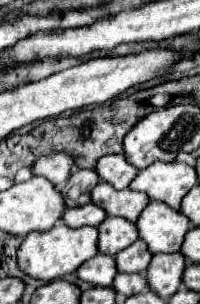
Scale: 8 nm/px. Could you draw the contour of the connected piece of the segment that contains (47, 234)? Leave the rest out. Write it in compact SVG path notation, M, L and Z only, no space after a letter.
M57 223L49 231L33 231L25 237L23 245L19 247L19 253L17 253L19 267L35 279L43 279L43 281L59 279L67 273L77 271L81 263L85 263L87 259L91 259L93 255L99 253L97 235L99 235L97 227L87 225L87 227L73 229L73 227L67 227L65 223L61 223L61 225Z

